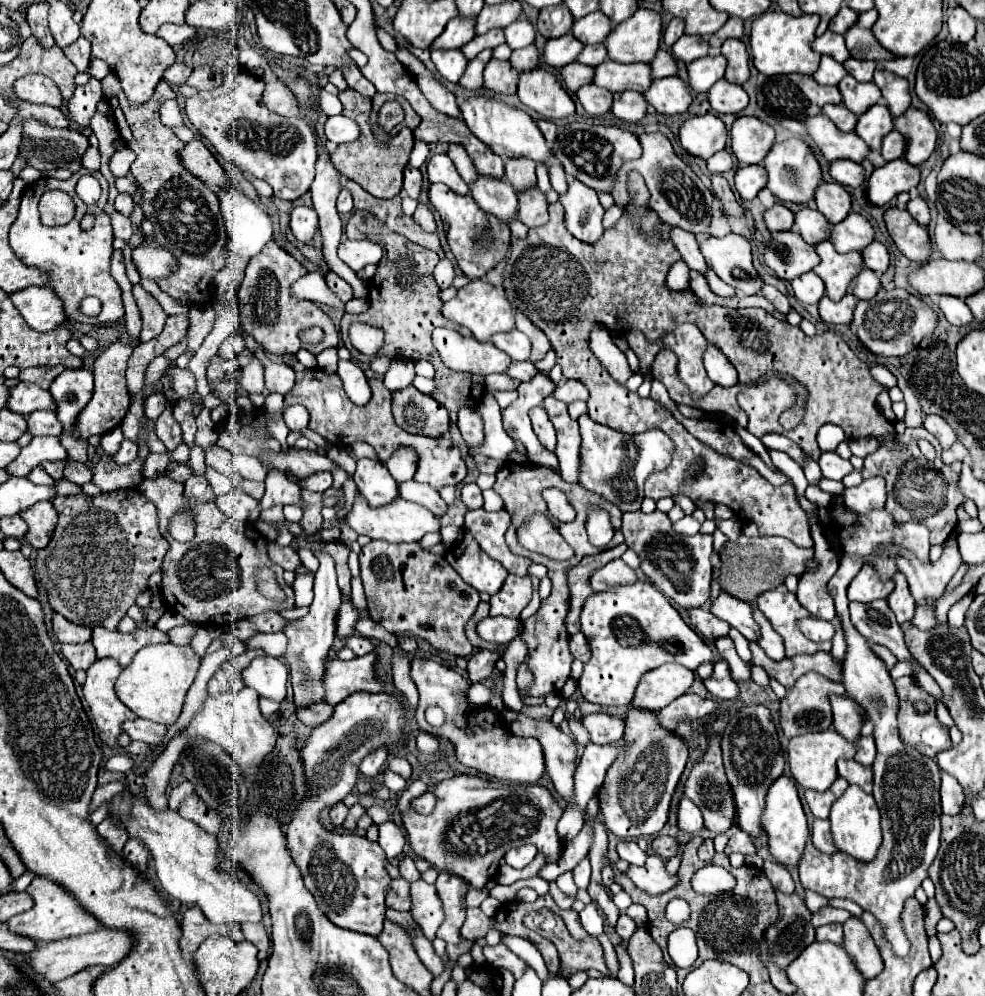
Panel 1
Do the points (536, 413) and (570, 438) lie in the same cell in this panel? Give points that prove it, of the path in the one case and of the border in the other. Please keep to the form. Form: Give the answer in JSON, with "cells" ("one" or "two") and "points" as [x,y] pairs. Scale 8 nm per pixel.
{"cells":"two","points":[[542,406],[547,411],[547,414],[549,415],[549,418],[551,419],[551,422],[553,423],[553,426],[556,430],[555,453]]}

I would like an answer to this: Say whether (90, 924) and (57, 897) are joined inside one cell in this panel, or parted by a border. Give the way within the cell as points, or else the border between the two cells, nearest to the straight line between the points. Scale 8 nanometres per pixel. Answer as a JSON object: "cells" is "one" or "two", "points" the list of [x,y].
{"cells":"one","points":[[73,913]]}

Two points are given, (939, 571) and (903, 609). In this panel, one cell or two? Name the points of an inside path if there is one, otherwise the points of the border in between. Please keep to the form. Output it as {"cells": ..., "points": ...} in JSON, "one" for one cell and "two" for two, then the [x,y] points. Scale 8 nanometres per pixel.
{"cells":"two","points":[[900,571],[906,576],[909,590],[911,591],[911,594],[913,595],[913,598],[916,602],[916,607]]}

